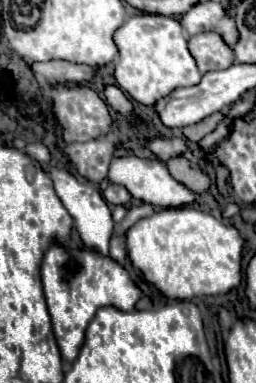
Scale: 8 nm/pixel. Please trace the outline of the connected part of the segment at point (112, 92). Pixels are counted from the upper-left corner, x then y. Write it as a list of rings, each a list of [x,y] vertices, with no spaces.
[[[106,88],[106,98],[108,98],[108,104],[118,110],[120,114],[128,116],[128,114],[134,114],[132,112],[132,104],[126,100],[126,96],[122,94],[120,88]]]

